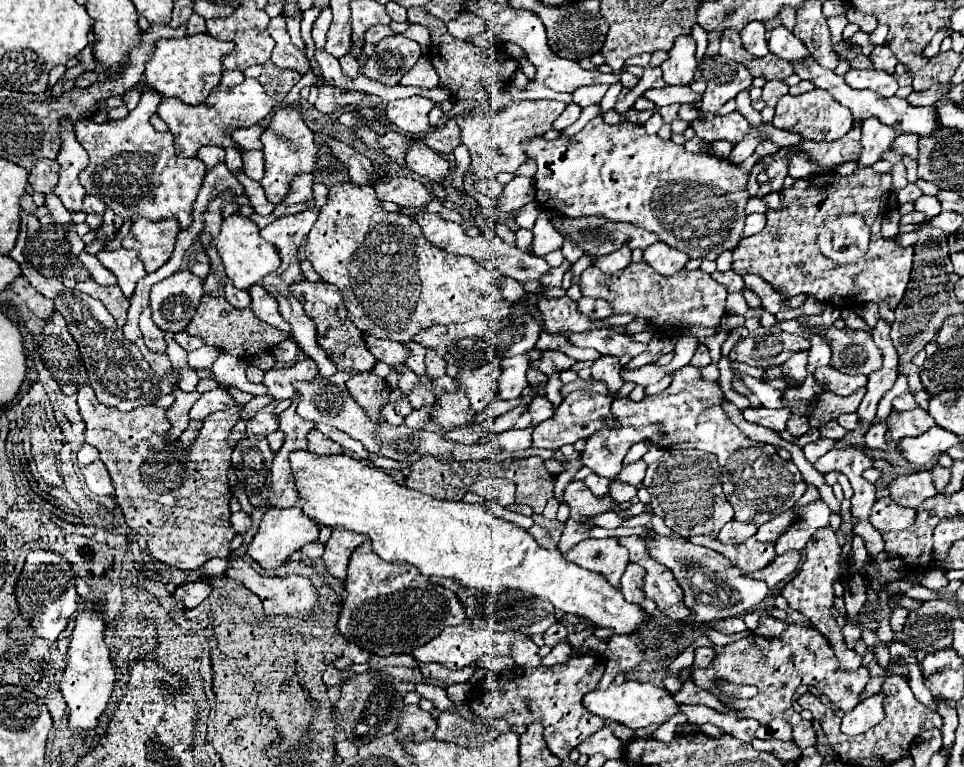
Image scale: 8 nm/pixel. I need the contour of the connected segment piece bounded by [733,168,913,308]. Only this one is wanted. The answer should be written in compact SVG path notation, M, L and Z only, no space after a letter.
M861 168L851 176L837 176L831 172L815 178L801 178L793 188L781 192L783 206L767 212L767 226L759 234L741 240L741 246L733 252L733 270L741 276L761 276L787 298L803 292L837 308L853 308L867 302L889 302L891 308L897 308L909 284L913 246L903 248L897 242L883 238L872 242L869 228L869 246L865 254L859 260L843 262L823 256L817 244L817 228L833 216L861 214L867 220L867 226L881 224L881 216L887 212L889 194L891 174L881 174L873 168Z

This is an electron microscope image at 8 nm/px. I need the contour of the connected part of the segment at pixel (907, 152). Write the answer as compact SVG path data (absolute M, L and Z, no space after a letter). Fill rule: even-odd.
M901 134L895 138L895 144L891 150L903 156L909 156L911 160L917 160L917 140L919 140L917 134Z

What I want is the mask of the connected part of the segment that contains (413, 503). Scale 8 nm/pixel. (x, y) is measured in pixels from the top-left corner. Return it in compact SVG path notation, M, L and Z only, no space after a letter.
M293 452L289 460L295 472L295 486L299 490L301 510L317 524L325 524L331 528L341 526L369 536L375 554L379 554L387 562L395 562L395 560L407 562L407 564L413 564L423 576L453 578L477 590L493 590L499 586L519 588L537 598L549 600L555 606L555 610L563 610L575 616L585 616L597 628L611 628L617 634L643 634L643 628L647 628L647 620L649 620L647 614L637 604L625 602L623 594L615 586L611 586L601 574L579 568L573 562L565 562L559 550L541 548L527 530L515 526L513 522L495 518L493 514L489 514L485 504L445 502L445 500L427 498L427 494L399 486L383 470L375 466L367 466L347 454L321 458L319 454Z

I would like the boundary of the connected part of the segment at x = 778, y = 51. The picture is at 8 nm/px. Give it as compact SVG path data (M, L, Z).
M777 26L775 30L771 30L769 50L787 62L801 62L809 58L809 52L805 50L805 46L801 46L801 42L797 42L793 32L789 32L783 26Z

